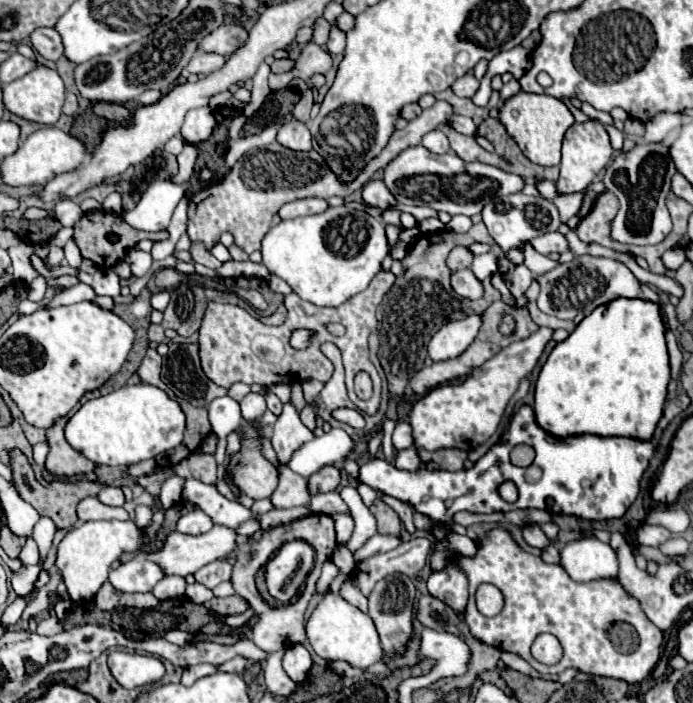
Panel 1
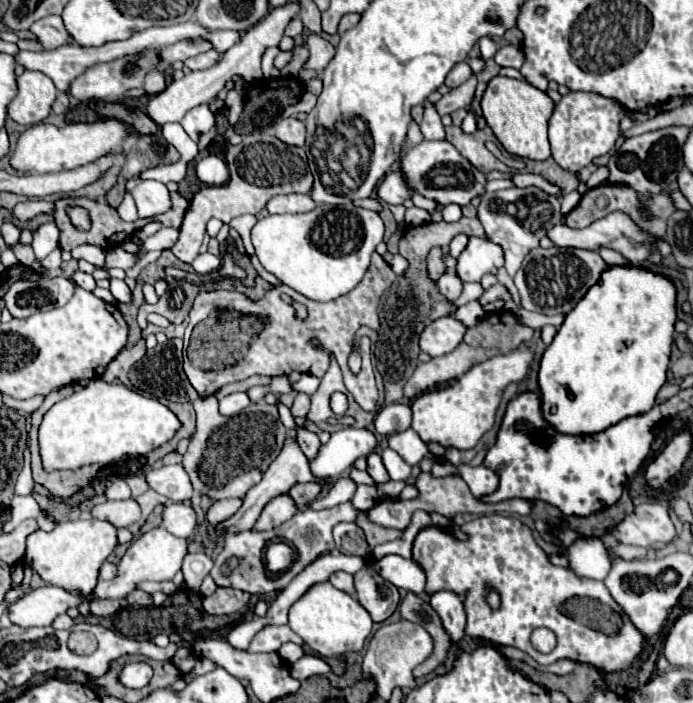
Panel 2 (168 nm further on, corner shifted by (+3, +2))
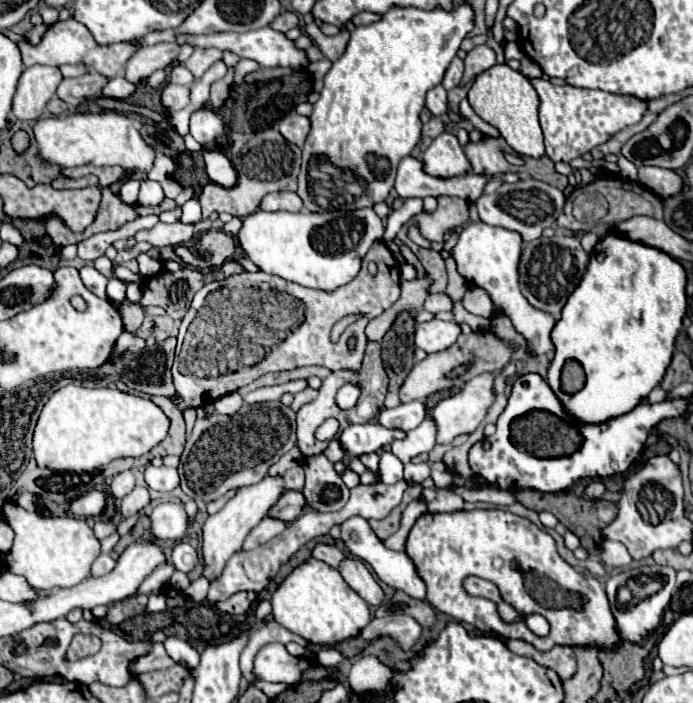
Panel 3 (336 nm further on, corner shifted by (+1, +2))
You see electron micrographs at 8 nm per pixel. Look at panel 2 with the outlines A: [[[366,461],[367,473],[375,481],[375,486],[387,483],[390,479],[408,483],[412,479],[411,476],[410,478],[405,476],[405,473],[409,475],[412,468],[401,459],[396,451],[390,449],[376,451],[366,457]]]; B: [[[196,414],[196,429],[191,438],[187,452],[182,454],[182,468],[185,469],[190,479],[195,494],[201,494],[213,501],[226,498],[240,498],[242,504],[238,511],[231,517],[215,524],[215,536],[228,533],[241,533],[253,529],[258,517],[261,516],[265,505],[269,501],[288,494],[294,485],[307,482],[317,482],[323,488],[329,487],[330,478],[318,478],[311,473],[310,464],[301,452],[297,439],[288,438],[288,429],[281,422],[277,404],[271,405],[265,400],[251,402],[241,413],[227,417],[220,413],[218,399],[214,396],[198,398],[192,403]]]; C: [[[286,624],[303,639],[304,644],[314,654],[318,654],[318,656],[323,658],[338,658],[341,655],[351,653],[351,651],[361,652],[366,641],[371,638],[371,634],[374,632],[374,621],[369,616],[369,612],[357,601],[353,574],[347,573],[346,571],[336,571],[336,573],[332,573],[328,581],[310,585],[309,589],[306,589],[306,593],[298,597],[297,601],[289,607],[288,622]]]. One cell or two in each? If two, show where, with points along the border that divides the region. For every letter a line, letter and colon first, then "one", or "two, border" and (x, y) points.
A: two, border (379, 451), (384, 469), (390, 478)
B: two, border (287, 437), (277, 456), (265, 469), (260, 479), (240, 498)
C: two, border (328, 580), (337, 588), (355, 597)

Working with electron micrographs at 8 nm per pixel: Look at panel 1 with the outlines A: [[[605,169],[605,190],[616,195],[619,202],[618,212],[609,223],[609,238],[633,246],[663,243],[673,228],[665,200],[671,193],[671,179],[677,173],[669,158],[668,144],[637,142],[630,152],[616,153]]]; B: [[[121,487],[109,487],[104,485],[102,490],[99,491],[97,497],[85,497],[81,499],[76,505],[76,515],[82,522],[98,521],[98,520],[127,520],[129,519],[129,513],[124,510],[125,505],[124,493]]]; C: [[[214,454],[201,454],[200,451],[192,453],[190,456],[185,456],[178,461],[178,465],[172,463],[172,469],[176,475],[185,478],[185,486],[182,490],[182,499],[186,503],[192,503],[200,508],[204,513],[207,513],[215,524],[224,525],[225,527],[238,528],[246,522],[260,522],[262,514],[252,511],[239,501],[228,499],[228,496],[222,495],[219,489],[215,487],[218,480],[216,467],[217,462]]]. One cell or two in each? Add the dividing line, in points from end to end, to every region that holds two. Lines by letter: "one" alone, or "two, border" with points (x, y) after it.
A: one
B: two, border (96, 498), (105, 504), (122, 507)
C: two, border (185, 479), (195, 478), (201, 482), (214, 484)

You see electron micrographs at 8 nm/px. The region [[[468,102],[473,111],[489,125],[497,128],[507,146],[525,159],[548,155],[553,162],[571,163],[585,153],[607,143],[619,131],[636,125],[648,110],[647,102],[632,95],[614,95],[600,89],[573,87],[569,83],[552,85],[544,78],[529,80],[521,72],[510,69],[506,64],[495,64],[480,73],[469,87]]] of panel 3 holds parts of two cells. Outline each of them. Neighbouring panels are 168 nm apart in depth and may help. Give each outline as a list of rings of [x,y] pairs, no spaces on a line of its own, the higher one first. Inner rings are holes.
[[[495,64],[480,73],[469,87],[468,102],[473,111],[497,128],[507,146],[525,159],[544,157],[546,147],[539,122],[539,95],[531,80],[506,64]]]
[[[544,78],[531,80],[539,95],[539,122],[544,135],[546,154],[553,162],[571,163],[585,153],[607,143],[619,131],[636,125],[648,110],[647,102],[632,95],[614,95],[600,89],[573,87],[569,83],[552,85]]]

